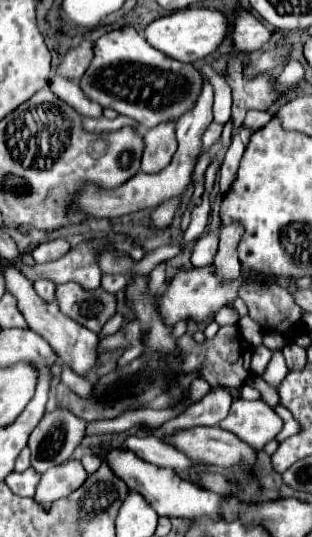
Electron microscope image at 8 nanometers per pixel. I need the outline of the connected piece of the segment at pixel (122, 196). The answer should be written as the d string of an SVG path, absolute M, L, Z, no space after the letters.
M203 77L203 89L201 89L201 97L197 97L193 109L189 109L189 113L181 115L181 119L177 119L177 141L179 141L179 149L173 155L173 161L169 163L167 169L163 169L157 175L147 175L143 171L139 171L131 181L125 181L123 185L111 189L111 191L99 191L95 185L89 185L83 189L77 207L93 217L121 217L125 213L137 211L137 209L149 209L157 203L161 203L163 199L169 199L177 193L181 193L189 181L191 181L191 171L195 167L195 161L199 157L199 139L203 129L213 121L213 113L211 113L211 105L213 105L213 87L209 83L207 77Z

